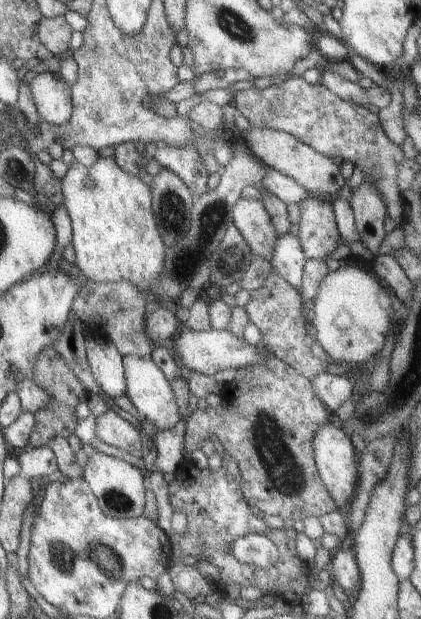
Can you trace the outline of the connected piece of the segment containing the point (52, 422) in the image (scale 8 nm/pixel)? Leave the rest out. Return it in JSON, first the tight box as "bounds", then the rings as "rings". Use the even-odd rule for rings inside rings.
{"bounds":[28,345,86,448],"rings":[[[53,345],[41,349],[32,369],[32,376],[34,383],[50,398],[45,407],[34,413],[35,425],[32,434],[29,436],[28,447],[38,448],[39,446],[47,446],[54,437],[61,436],[67,439],[74,433],[77,424],[80,423],[75,415],[75,406],[85,398],[86,390]]]}

